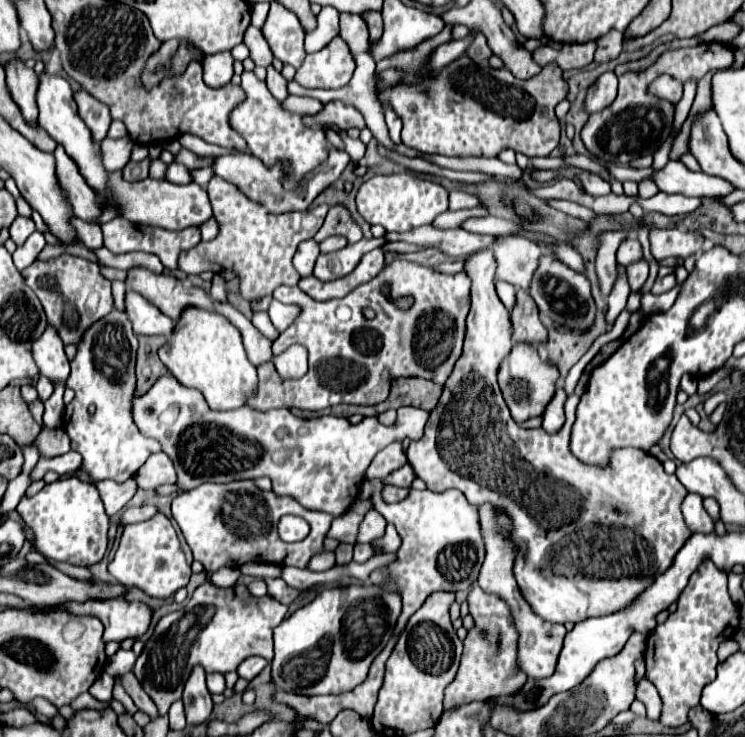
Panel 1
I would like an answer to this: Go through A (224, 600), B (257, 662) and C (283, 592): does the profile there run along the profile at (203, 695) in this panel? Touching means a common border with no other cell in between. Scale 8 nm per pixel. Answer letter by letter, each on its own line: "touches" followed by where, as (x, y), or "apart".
A: touches (189, 672)
B: apart
C: apart

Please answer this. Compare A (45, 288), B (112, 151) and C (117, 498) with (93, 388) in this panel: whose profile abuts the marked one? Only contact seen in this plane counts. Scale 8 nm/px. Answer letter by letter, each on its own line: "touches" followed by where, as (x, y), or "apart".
A: touches (86, 330)
B: apart
C: touches (113, 480)

